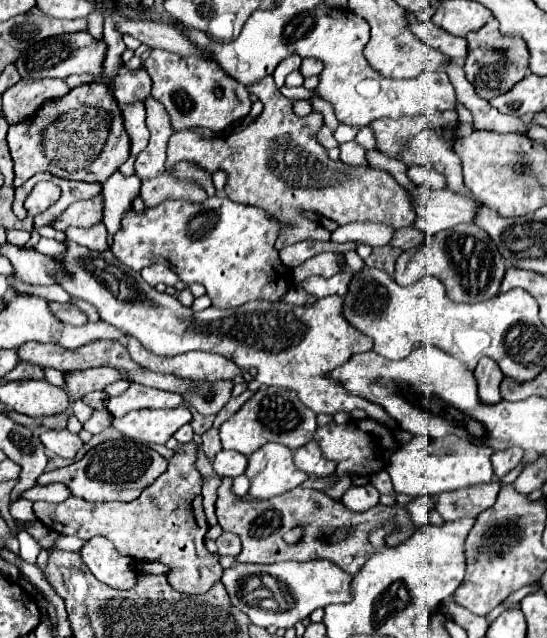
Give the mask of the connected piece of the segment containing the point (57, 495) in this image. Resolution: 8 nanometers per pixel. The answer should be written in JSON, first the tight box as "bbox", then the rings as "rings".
{"bbox":[21,484,71,502],"rings":[[[49,484],[49,486],[33,486],[21,494],[27,500],[47,500],[47,502],[61,502],[71,496],[69,488],[63,484]]]}

